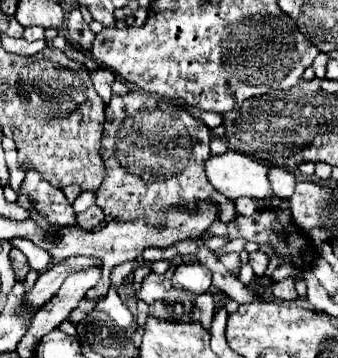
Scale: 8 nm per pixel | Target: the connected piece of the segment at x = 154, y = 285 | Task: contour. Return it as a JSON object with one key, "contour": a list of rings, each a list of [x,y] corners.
{"contour":[[[173,268],[168,270],[165,274],[150,272],[153,273],[153,276],[145,276],[143,282],[141,282],[141,288],[131,292],[131,298],[143,300],[145,304],[153,304],[153,302],[161,300],[161,298],[171,290],[172,270]]]}

